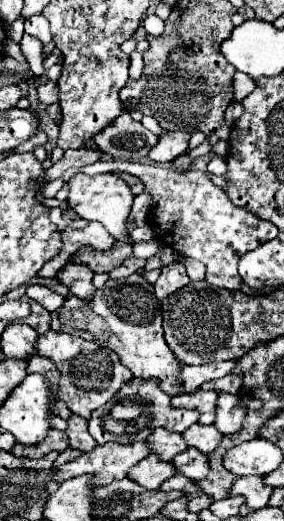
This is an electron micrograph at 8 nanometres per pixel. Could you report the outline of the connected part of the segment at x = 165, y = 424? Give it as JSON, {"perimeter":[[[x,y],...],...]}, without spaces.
{"perimeter":[[[130,380],[124,384],[114,402],[124,398],[136,400],[144,406],[146,414],[150,416],[150,428],[166,428],[170,432],[184,432],[194,422],[198,422],[198,412],[192,410],[178,410],[170,406],[170,396],[160,390],[156,380]]]}

